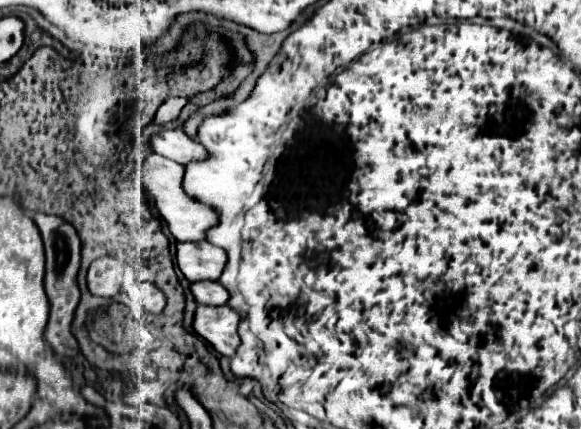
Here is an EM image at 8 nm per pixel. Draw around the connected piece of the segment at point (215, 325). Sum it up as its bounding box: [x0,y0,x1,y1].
[194,306,240,358]

